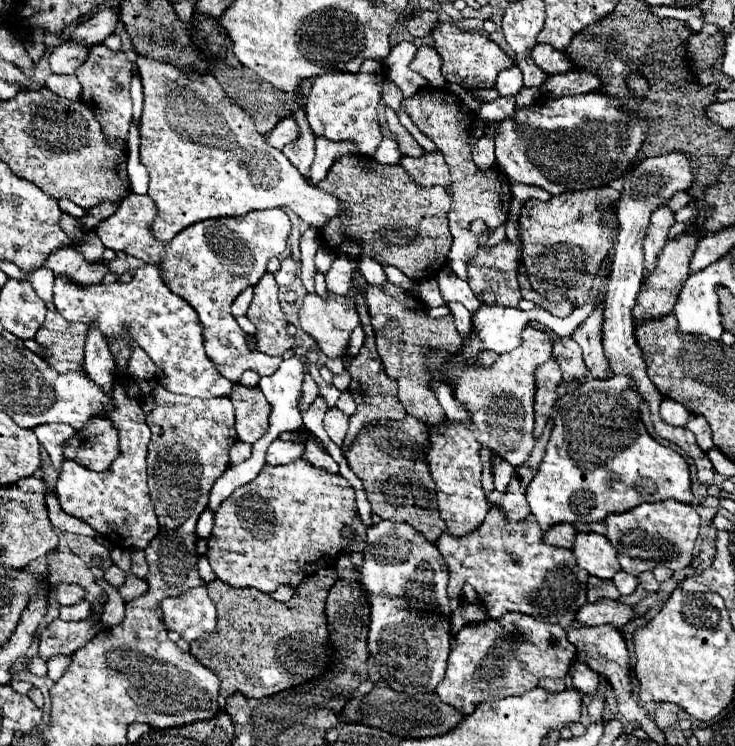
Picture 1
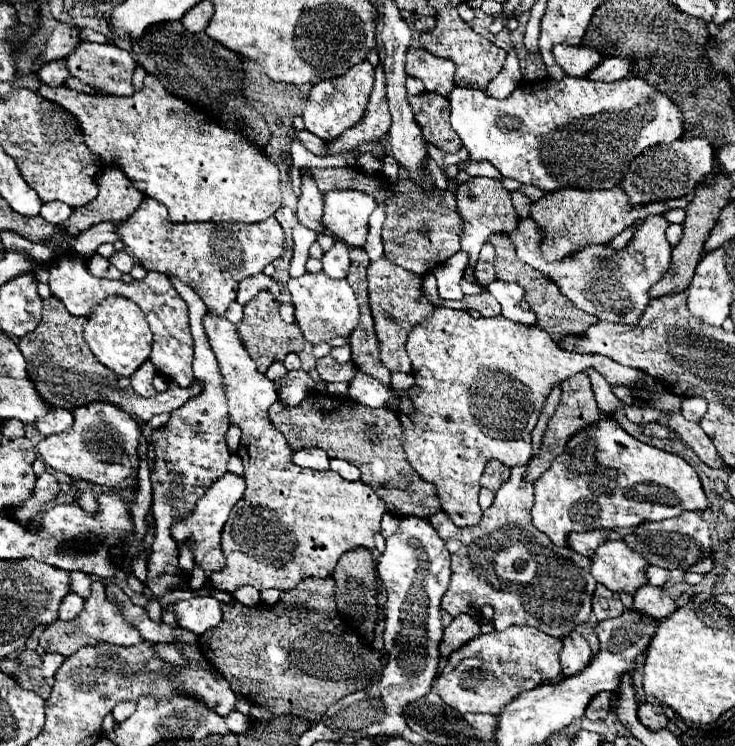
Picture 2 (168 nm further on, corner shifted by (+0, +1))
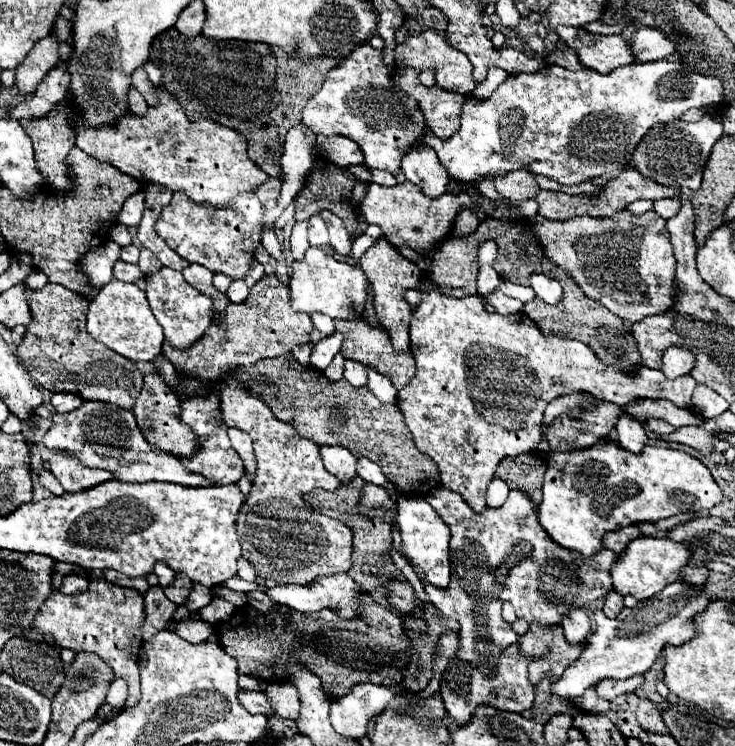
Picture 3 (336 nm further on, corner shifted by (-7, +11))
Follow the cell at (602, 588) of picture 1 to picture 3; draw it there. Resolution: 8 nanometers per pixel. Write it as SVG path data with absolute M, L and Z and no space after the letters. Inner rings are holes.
M611 589L611 591L605 595L605 599L603 599L603 611L605 611L605 615L609 615L609 617L617 617L619 609L623 609L623 595L617 593L615 589Z

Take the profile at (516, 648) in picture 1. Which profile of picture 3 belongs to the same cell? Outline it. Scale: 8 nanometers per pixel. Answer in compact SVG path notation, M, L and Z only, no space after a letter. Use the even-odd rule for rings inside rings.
M517 643L501 649L499 665L497 665L497 675L487 675L469 665L467 661L453 661L443 673L441 679L441 697L445 703L447 713L459 723L465 725L471 713L475 711L477 705L493 705L503 711L517 711L523 713L525 709L531 709L533 705L533 685L529 681L529 665L533 663L533 657L521 655L521 649Z

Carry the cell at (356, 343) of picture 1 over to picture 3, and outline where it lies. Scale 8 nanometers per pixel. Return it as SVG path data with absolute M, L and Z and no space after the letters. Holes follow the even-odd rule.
M337 353L335 359L331 361L331 365L323 371L325 377L327 377L329 381L339 381L339 379L343 379L343 365L345 365L345 357L343 357L341 353Z

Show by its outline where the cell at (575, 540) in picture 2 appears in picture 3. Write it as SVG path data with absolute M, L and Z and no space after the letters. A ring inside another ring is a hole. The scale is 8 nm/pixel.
M621 527L621 529L615 529L615 531L607 531L603 537L601 537L601 545L605 549L611 549L613 553L621 553L621 549L625 549L625 545L629 541L633 541L633 537L639 537L641 531L639 527Z

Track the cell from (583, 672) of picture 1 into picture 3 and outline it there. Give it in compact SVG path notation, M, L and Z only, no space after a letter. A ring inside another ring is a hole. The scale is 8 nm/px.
M573 609L573 613L569 613L561 621L561 627L571 645L583 645L587 641L587 637L591 635L591 621L589 621L587 613L581 609Z

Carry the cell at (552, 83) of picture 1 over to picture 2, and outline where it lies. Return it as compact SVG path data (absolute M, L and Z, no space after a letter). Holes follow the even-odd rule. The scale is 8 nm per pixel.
M606 57L588 77L600 81L618 81L630 75L630 59L620 57Z

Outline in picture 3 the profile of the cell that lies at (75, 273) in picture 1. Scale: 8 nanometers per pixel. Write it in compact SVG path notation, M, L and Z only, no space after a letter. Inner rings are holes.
M117 261L115 263L115 267L113 267L113 275L117 277L117 279L121 279L121 281L129 281L129 283L133 283L135 279L139 279L139 277L143 277L143 273L141 273L141 269L137 267L137 265L131 265L131 263L125 263L125 261Z

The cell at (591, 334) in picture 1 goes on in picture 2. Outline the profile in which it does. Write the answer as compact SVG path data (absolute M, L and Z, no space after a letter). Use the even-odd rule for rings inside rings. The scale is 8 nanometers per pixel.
M590 371L590 381L592 381L592 389L594 389L594 395L596 395L596 401L598 401L598 407L604 415L610 415L614 417L616 411L622 407L622 401L614 395L612 387L606 383L606 379L598 373L598 371Z

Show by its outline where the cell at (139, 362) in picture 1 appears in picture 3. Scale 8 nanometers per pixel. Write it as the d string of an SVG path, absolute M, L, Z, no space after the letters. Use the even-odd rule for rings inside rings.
M157 371L145 373L143 379L143 389L135 401L133 407L137 425L141 425L141 431L145 433L145 437L149 437L149 441L153 441L153 445L157 445L157 449L173 453L173 455L193 455L197 449L197 439L193 437L193 431L181 423L179 413L181 413L181 403L179 403L179 395L173 393L165 381L159 377Z

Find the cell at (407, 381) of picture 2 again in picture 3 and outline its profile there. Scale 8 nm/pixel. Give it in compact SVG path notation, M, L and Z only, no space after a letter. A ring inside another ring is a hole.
M361 319L335 321L335 327L337 327L337 331L345 333L345 341L343 341L343 347L341 347L341 353L343 353L345 359L353 359L353 361L359 361L359 363L375 367L379 373L387 375L397 389L403 389L403 385L409 383L411 377L415 375L417 367L415 367L415 361L413 361L411 353L397 353L395 349L391 349L391 341L387 331L369 329L365 325L365 321L361 321Z

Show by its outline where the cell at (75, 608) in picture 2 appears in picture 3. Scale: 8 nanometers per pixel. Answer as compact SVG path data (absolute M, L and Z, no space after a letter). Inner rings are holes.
M81 567L75 569L75 573L71 573L69 577L65 577L65 581L61 583L61 593L63 595L81 595L87 591L87 585L89 585L89 579L85 575L85 571Z

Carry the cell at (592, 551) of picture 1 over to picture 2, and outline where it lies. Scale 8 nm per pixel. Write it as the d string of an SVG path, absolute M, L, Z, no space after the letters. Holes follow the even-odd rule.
M606 541L592 557L594 579L614 593L634 593L648 583L646 557L632 551L624 541Z

